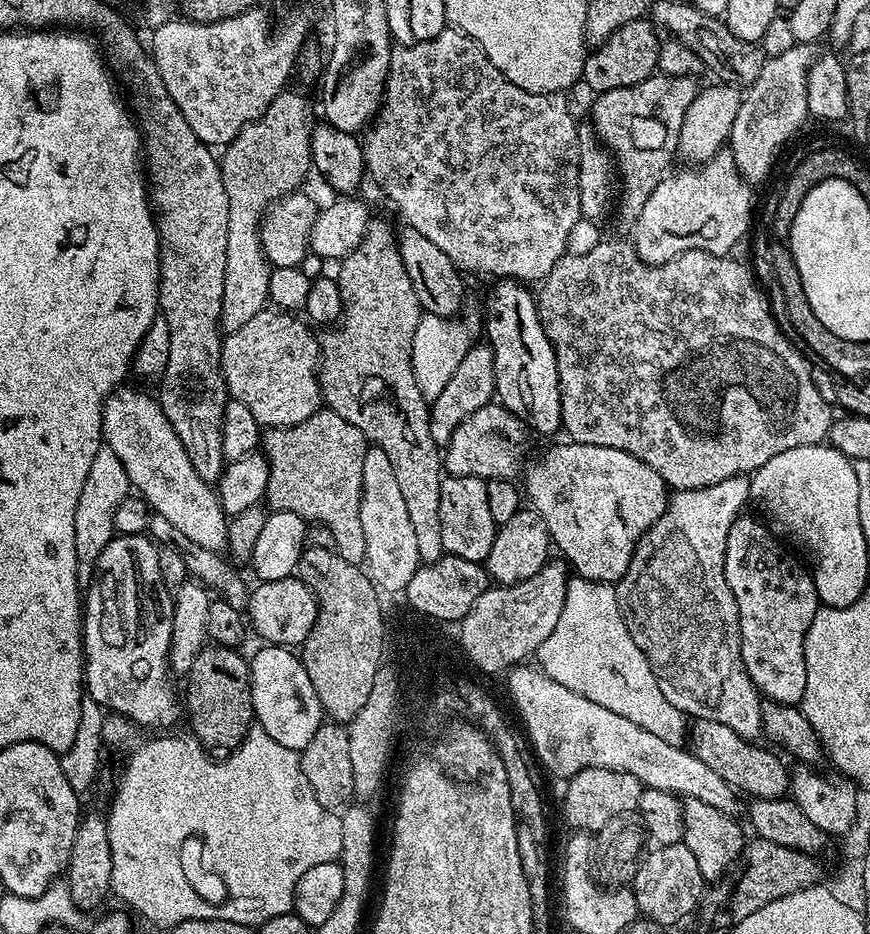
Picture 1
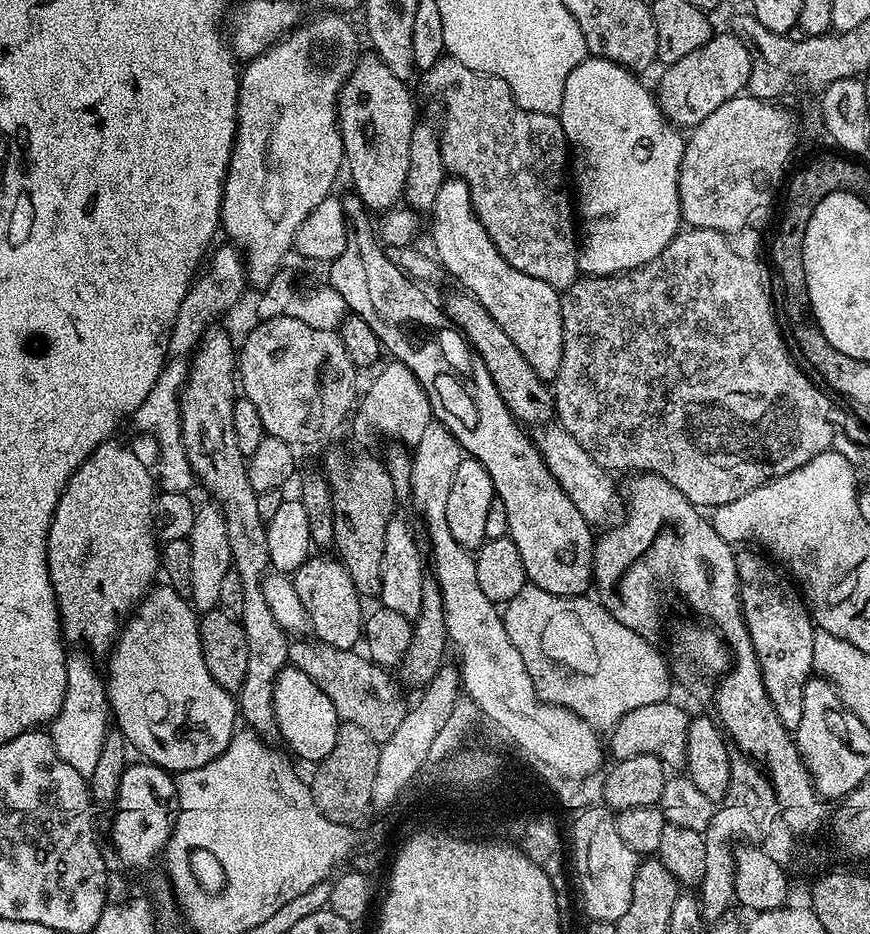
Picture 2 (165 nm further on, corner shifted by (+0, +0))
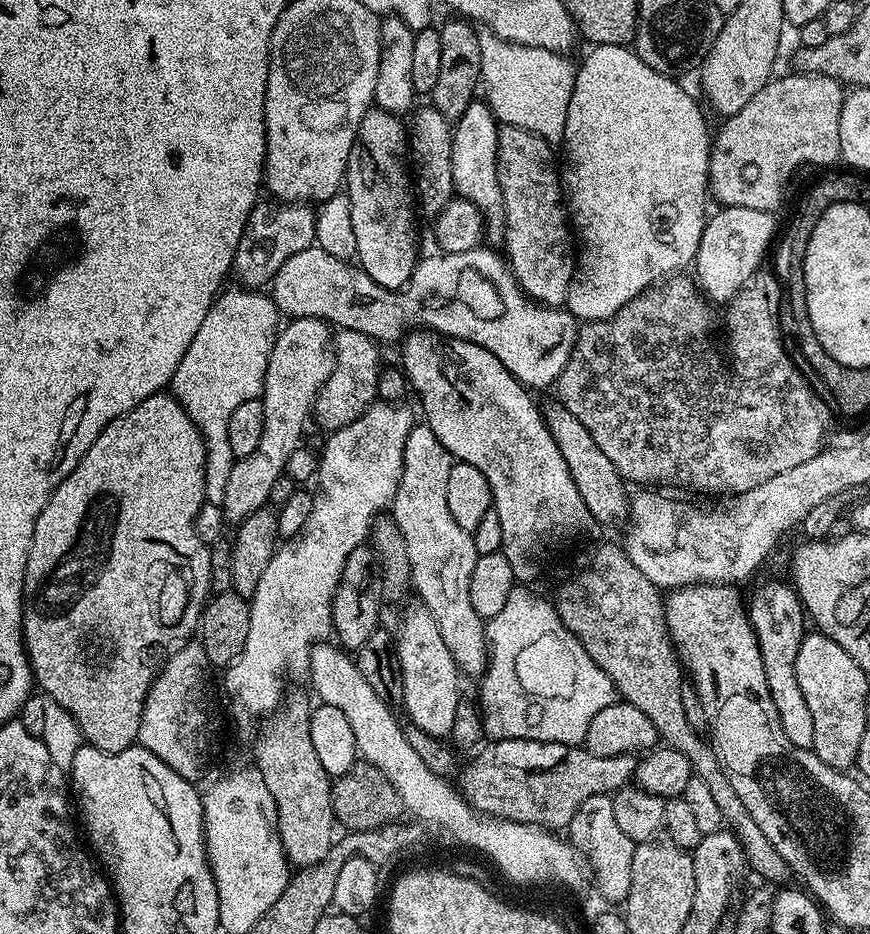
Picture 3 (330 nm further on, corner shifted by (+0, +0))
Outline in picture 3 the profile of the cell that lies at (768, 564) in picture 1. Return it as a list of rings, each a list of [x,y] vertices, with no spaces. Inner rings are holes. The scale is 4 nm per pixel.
[[[791,583],[764,584],[752,600],[750,598],[748,618],[756,631],[770,694],[776,703],[786,738],[790,738],[796,748],[811,748],[814,742],[814,717],[810,714],[810,706],[806,706],[806,698],[802,698],[802,690],[798,690],[796,673],[798,650],[806,635],[806,609],[800,602],[800,596]]]

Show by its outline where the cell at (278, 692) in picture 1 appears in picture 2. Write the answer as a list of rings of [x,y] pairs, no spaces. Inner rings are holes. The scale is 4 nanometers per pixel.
[[[285,666],[279,672],[276,676],[272,705],[279,739],[282,738],[288,743],[287,751],[293,757],[301,756],[304,760],[318,762],[326,758],[330,750],[334,750],[334,742],[338,740],[338,730],[342,721],[330,698],[302,670]]]

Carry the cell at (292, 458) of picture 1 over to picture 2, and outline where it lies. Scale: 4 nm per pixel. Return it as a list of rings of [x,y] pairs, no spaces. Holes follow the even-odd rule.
[[[328,452],[324,456],[322,471],[328,478],[329,487],[332,488],[332,502],[336,505],[337,513],[342,520],[344,515],[345,520],[342,530],[337,530],[331,543],[340,551],[338,559],[350,574],[356,591],[365,597],[375,597],[382,586],[382,546],[386,546],[386,526],[397,515],[398,501],[394,482],[390,482],[385,461],[375,460],[372,456],[347,456],[344,452]]]

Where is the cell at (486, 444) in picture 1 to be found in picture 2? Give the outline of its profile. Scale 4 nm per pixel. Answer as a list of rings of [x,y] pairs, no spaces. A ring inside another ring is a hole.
[[[544,426],[537,432],[540,433],[535,433],[534,436],[536,449],[542,454],[550,474],[558,478],[558,486],[562,486],[570,502],[578,506],[578,514],[582,514],[582,518],[586,518],[586,522],[596,530],[615,525],[622,512],[622,492],[621,489],[620,492],[616,489],[616,484],[612,481],[615,479],[606,469],[598,466],[598,462],[594,462],[594,458],[590,458],[590,454],[586,454],[586,450],[578,446],[578,442],[574,442],[574,438],[570,438],[565,428]]]

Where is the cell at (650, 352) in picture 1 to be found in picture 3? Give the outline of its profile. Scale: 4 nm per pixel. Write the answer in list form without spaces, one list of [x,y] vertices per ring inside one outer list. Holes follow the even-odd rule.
[[[757,271],[756,275],[740,289],[739,294],[723,309],[724,336],[728,339],[728,364],[712,349],[712,339],[716,336],[717,309],[702,295],[695,279],[688,274],[673,274],[663,282],[648,288],[640,296],[634,297],[622,310],[618,310],[605,320],[589,320],[579,325],[576,333],[576,345],[570,354],[570,362],[562,370],[559,380],[554,385],[559,403],[563,404],[586,430],[590,430],[590,438],[614,462],[616,469],[625,481],[632,480],[636,486],[660,486],[656,484],[689,484],[692,488],[701,488],[704,492],[732,492],[739,494],[754,486],[762,486],[766,478],[774,478],[774,474],[782,474],[799,466],[809,458],[814,458],[821,448],[825,447],[824,412],[820,409],[820,400],[814,389],[808,385],[809,377],[796,369],[797,361],[790,355],[784,337],[780,335],[780,297],[782,289],[779,280],[771,271]]]

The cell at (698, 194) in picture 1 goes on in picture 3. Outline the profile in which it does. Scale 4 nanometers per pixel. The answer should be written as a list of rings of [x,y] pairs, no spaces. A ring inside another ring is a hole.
[[[813,72],[795,75],[777,75],[769,80],[738,114],[727,117],[717,132],[715,129],[708,187],[723,207],[746,206],[775,213],[788,179],[804,163],[832,164],[840,160],[838,118],[842,114],[845,85]]]

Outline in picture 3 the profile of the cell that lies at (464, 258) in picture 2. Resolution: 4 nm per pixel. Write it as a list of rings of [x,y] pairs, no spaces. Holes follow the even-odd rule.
[[[477,98],[466,106],[466,114],[455,121],[452,128],[452,161],[454,162],[455,195],[462,200],[474,202],[482,217],[489,245],[504,242],[504,199],[502,186],[498,182],[498,134],[501,125],[492,113],[492,107]]]

